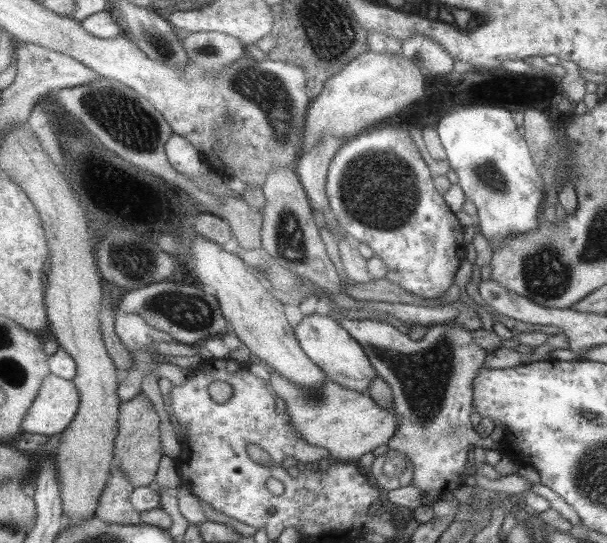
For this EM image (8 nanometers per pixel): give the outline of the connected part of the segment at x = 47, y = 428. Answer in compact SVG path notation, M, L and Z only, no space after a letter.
M51 372L42 382L21 430L49 437L58 435L74 420L79 406L80 394L73 380L59 378Z

